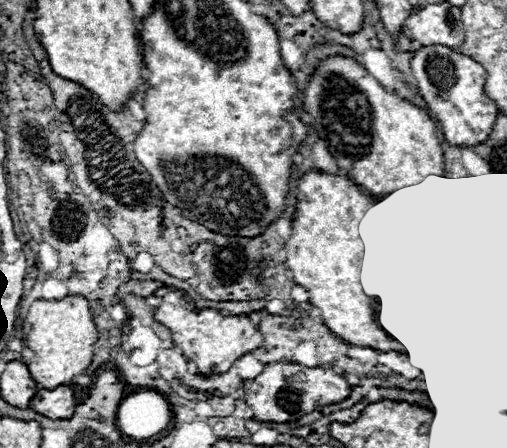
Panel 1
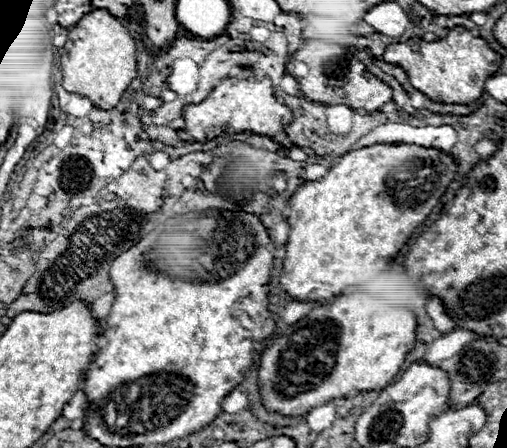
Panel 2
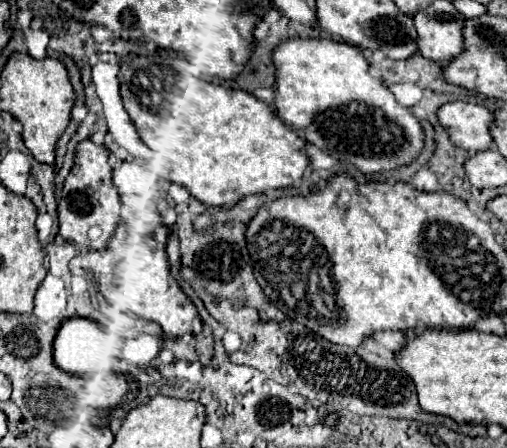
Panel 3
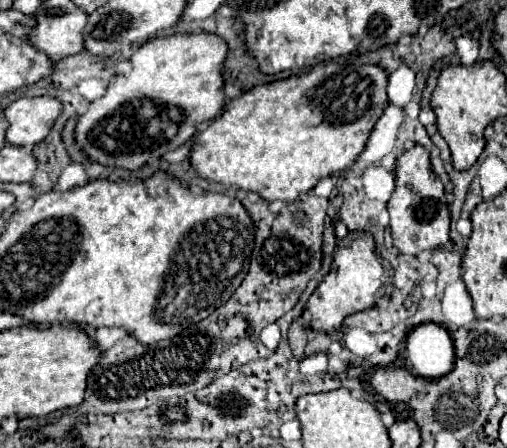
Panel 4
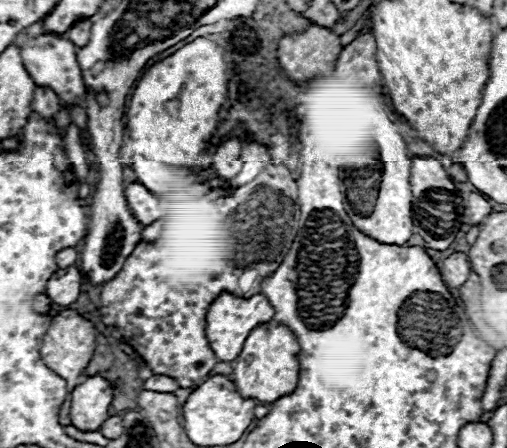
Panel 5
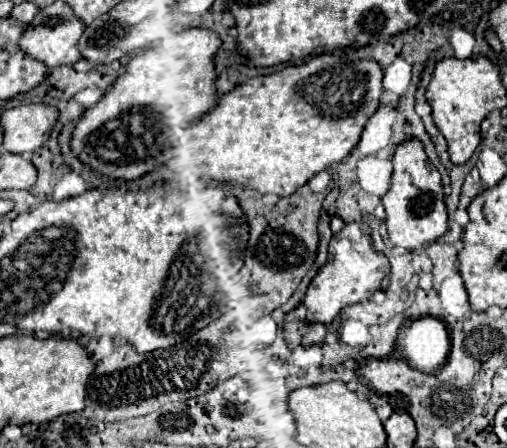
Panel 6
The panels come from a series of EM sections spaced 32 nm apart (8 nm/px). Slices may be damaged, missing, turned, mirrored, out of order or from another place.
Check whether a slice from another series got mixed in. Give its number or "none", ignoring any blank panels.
5

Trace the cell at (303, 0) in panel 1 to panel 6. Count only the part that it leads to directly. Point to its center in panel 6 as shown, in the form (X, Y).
(11, 171)

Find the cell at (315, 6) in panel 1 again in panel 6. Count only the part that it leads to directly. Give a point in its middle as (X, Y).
(24, 130)

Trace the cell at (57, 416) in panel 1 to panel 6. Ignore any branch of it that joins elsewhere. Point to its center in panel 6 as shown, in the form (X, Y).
(402, 432)

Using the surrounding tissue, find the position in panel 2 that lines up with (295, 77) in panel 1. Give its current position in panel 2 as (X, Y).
(249, 377)

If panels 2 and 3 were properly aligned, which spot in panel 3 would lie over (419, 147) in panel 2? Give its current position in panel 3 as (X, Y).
(119, 94)

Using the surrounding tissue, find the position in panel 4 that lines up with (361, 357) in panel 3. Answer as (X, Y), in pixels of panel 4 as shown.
(143, 351)

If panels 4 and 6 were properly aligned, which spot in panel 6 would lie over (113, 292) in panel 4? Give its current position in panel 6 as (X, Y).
(115, 299)

